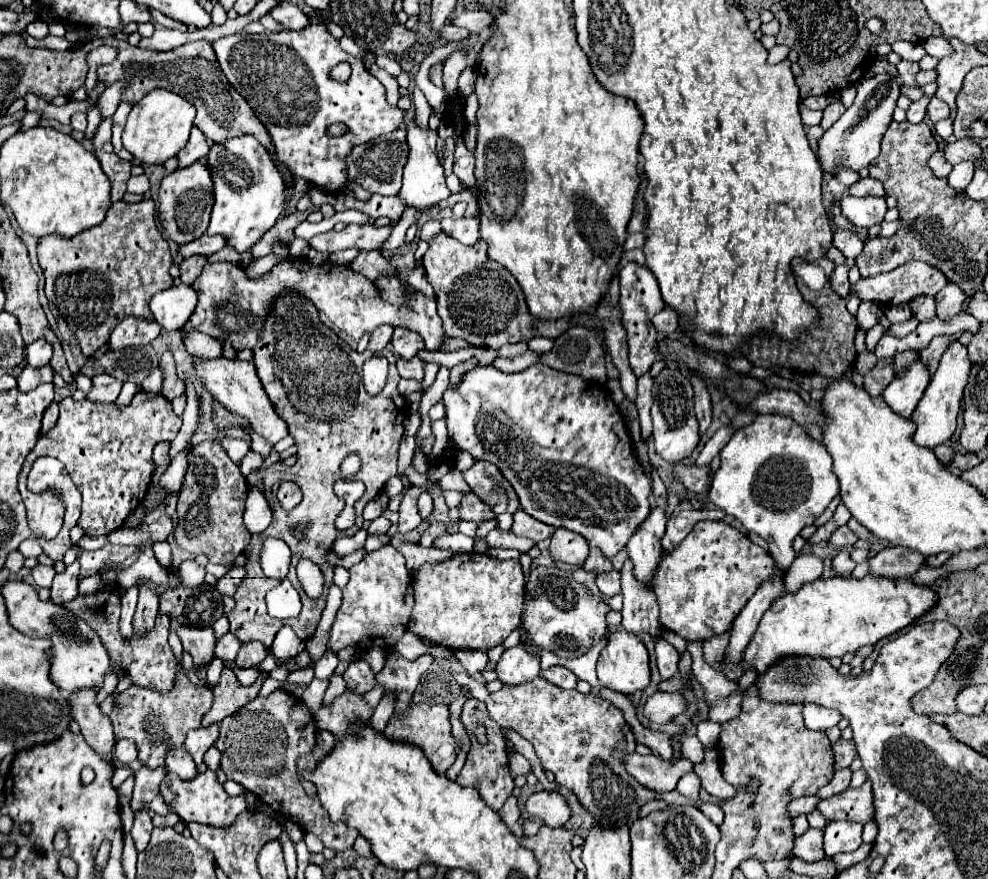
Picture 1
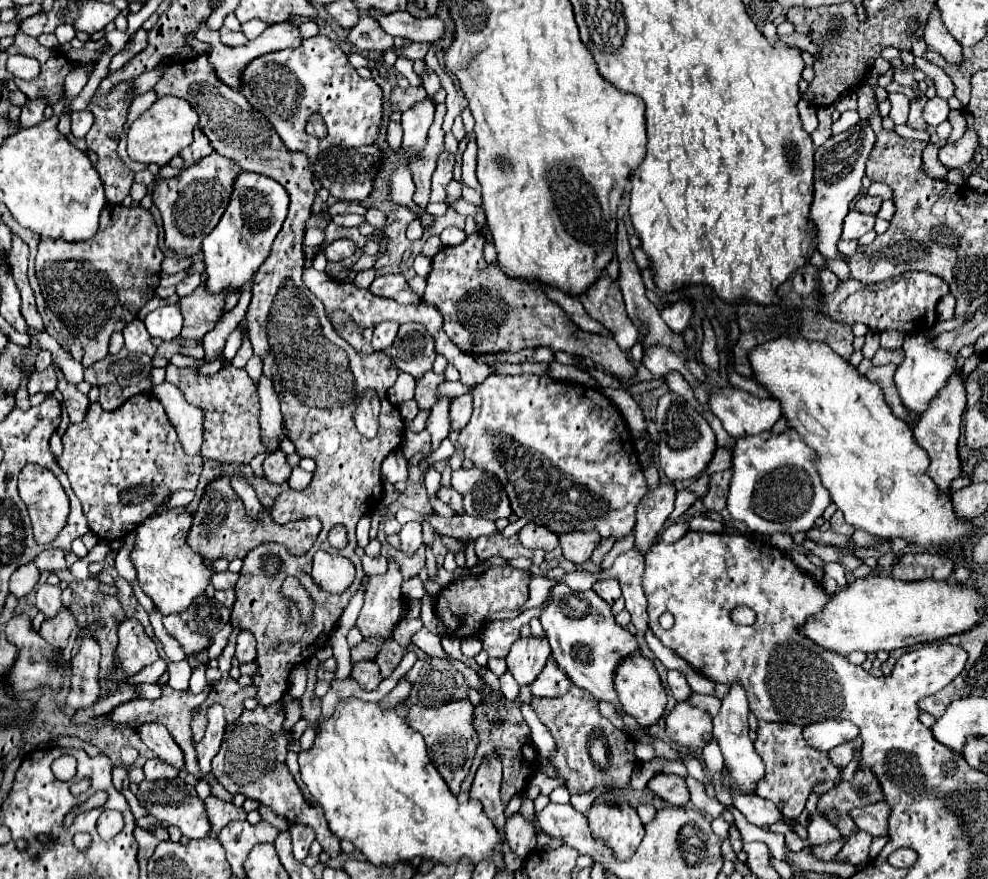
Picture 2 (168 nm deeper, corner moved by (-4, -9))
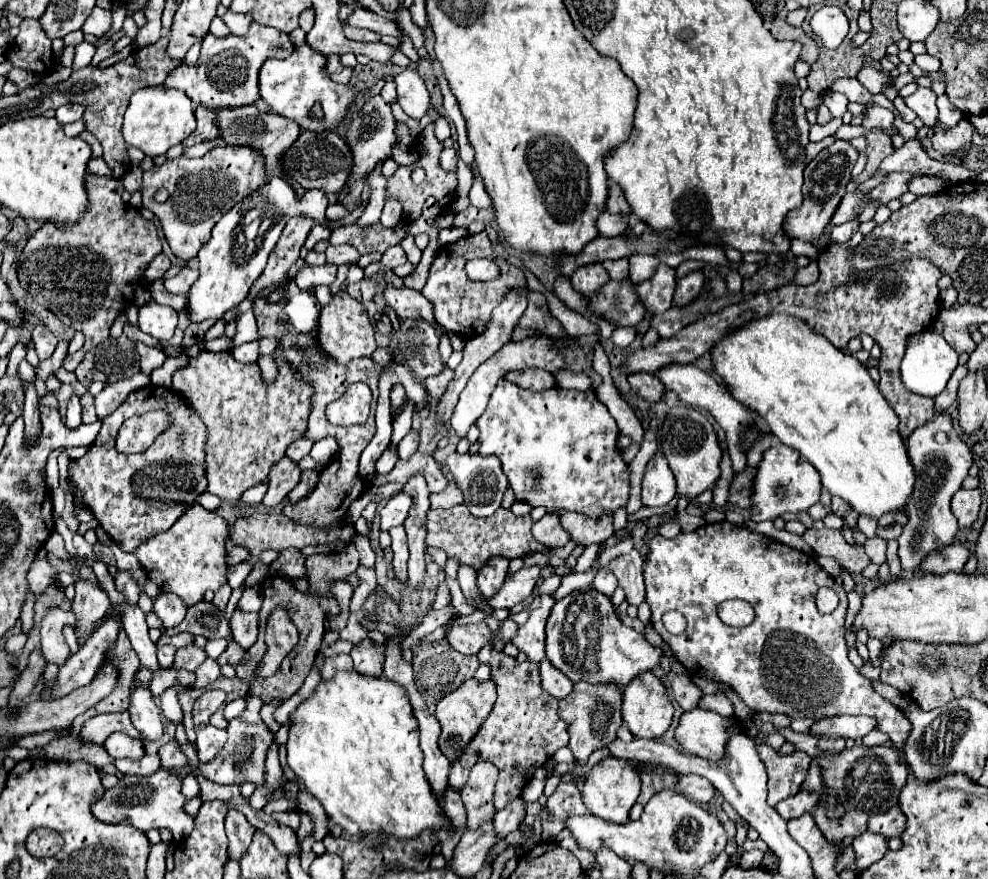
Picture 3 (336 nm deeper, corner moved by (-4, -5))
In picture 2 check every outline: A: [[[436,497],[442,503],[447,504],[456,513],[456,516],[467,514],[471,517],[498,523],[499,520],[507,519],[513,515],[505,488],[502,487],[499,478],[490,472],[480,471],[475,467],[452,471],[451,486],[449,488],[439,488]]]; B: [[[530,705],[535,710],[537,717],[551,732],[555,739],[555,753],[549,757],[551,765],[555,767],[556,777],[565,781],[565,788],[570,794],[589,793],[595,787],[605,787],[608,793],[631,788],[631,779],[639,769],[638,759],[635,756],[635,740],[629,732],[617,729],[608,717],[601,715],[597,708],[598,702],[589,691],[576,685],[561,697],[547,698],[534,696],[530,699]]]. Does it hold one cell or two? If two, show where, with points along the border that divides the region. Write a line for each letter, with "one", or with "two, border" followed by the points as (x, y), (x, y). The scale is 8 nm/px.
A: two, border (451, 485), (461, 495), (462, 506), (466, 513)
B: one

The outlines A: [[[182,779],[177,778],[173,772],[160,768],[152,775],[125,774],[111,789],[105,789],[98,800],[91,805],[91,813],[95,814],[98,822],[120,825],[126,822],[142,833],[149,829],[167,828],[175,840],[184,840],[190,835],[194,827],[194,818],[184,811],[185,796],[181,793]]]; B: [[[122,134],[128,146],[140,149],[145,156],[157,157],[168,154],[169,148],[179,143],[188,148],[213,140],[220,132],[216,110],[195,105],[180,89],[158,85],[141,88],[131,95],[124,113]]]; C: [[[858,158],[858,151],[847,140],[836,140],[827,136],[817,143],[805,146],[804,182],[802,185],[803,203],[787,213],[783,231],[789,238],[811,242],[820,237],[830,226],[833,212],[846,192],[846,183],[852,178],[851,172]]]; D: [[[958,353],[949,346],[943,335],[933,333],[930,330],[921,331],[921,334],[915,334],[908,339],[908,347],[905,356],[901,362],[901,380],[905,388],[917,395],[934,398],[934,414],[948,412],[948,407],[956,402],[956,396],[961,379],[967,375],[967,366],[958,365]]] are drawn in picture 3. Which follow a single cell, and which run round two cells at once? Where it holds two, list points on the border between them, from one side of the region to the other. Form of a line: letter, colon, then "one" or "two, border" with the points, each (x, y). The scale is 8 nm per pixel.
A: one
B: two, border (195, 105), (193, 108), (195, 127), (188, 137), (181, 142)
C: two, border (835, 140), (820, 151), (806, 164)
D: two, border (958, 365), (950, 374), (942, 391), (934, 398)

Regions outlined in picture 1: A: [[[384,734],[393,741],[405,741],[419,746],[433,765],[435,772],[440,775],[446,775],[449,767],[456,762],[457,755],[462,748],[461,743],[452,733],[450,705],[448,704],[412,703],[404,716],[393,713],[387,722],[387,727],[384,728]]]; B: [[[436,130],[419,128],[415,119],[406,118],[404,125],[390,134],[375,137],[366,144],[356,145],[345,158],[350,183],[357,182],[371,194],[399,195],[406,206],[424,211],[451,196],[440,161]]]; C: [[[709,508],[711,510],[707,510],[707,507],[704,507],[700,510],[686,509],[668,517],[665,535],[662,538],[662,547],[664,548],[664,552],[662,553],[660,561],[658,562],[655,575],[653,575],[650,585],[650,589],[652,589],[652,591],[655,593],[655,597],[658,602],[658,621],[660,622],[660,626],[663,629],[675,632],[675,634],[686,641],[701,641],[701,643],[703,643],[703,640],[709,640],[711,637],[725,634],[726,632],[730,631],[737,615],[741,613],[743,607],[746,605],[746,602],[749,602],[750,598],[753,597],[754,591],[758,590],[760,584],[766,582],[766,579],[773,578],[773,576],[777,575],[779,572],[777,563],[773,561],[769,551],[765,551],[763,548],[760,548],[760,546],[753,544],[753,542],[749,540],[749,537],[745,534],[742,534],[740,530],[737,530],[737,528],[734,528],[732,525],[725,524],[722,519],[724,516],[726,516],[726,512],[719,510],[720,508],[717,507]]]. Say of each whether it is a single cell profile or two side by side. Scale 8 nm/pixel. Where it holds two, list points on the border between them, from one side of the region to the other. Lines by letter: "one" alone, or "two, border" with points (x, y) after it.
A: one
B: two, border (404, 125), (407, 157), (402, 168), (401, 187), (398, 194)
C: two, border (721, 520), (705, 519), (699, 521), (670, 550), (664, 551)

